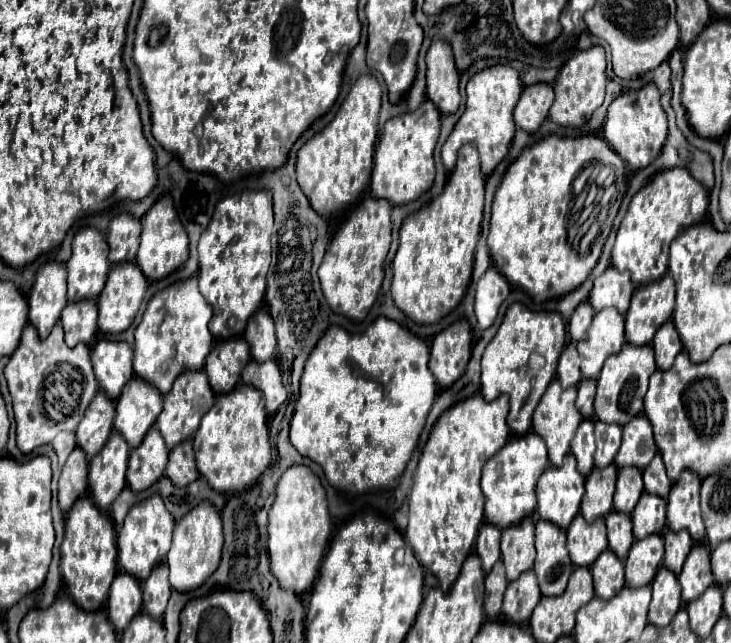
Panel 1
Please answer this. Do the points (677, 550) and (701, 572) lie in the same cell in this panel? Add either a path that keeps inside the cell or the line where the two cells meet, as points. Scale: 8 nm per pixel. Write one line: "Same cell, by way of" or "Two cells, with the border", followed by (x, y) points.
Two cells, with the border (678, 574), (682, 571), (687, 555), (691, 552), (694, 542)

